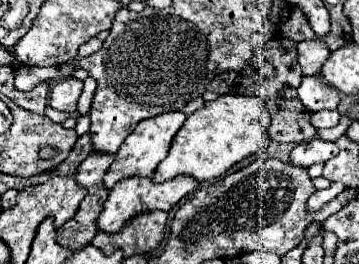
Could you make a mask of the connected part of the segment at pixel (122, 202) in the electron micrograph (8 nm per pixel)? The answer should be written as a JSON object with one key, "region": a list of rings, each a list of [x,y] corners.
{"region":[[[180,175],[178,179],[170,179],[166,183],[152,183],[152,179],[146,179],[146,177],[128,177],[128,179],[122,179],[116,183],[116,187],[110,191],[106,203],[104,203],[104,209],[96,221],[96,227],[98,231],[102,233],[118,233],[122,231],[122,227],[142,215],[142,213],[150,213],[150,211],[170,211],[180,199],[184,199],[188,193],[192,193],[194,189],[198,187],[196,179],[190,179],[188,175]]]}

